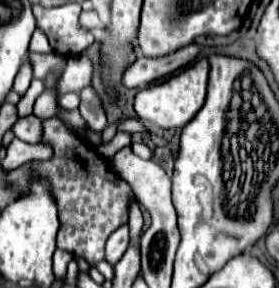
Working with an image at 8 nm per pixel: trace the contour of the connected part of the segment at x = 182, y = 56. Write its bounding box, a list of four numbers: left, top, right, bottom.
[123,44,203,88]

